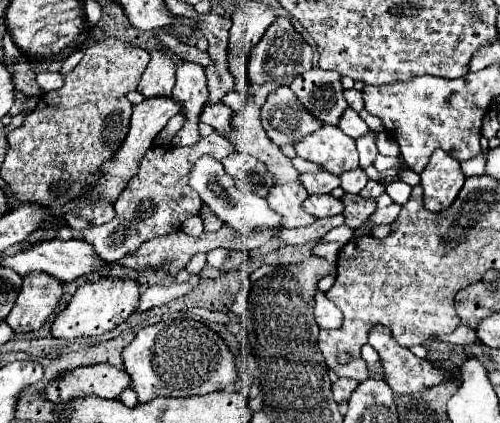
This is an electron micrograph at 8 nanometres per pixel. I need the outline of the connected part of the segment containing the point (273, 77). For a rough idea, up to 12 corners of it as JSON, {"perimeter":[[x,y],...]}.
{"perimeter":[[289,18],[267,28],[249,60],[253,104],[311,70],[311,46]]}

